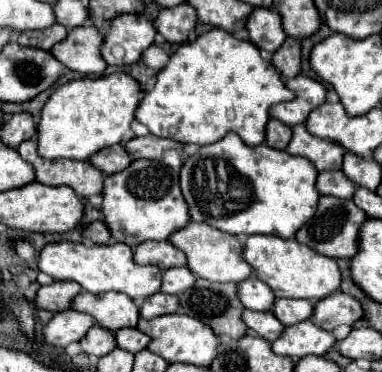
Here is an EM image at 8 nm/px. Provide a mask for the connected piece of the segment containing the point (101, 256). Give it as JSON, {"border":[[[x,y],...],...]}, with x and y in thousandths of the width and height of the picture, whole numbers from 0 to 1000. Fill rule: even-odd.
{"border":[[[126,653],[99,691],[99,723],[131,739],[141,755],[199,755],[230,788],[283,788],[309,782],[330,788],[356,820],[366,820],[382,798],[419,782],[419,723],[356,712],[346,702],[346,669],[335,659],[220,659],[220,653]]]}

